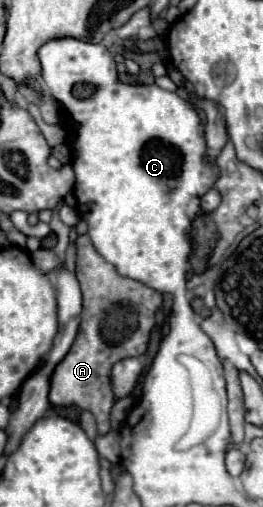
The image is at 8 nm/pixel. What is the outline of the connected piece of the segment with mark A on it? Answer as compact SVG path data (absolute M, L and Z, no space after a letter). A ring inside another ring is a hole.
M87 234L77 238L77 280L83 292L81 326L69 354L59 362L59 366L53 372L49 400L53 406L73 404L83 410L89 410L97 420L99 434L107 434L111 428L109 412L115 404L115 396L109 384L111 366L123 358L137 358L147 350L149 332L155 324L155 312L161 308L163 296L141 282L119 276L115 268L95 252ZM127 302L133 308L139 306L139 328L133 334L101 334L101 320L105 318L107 310L117 304L125 306Z

